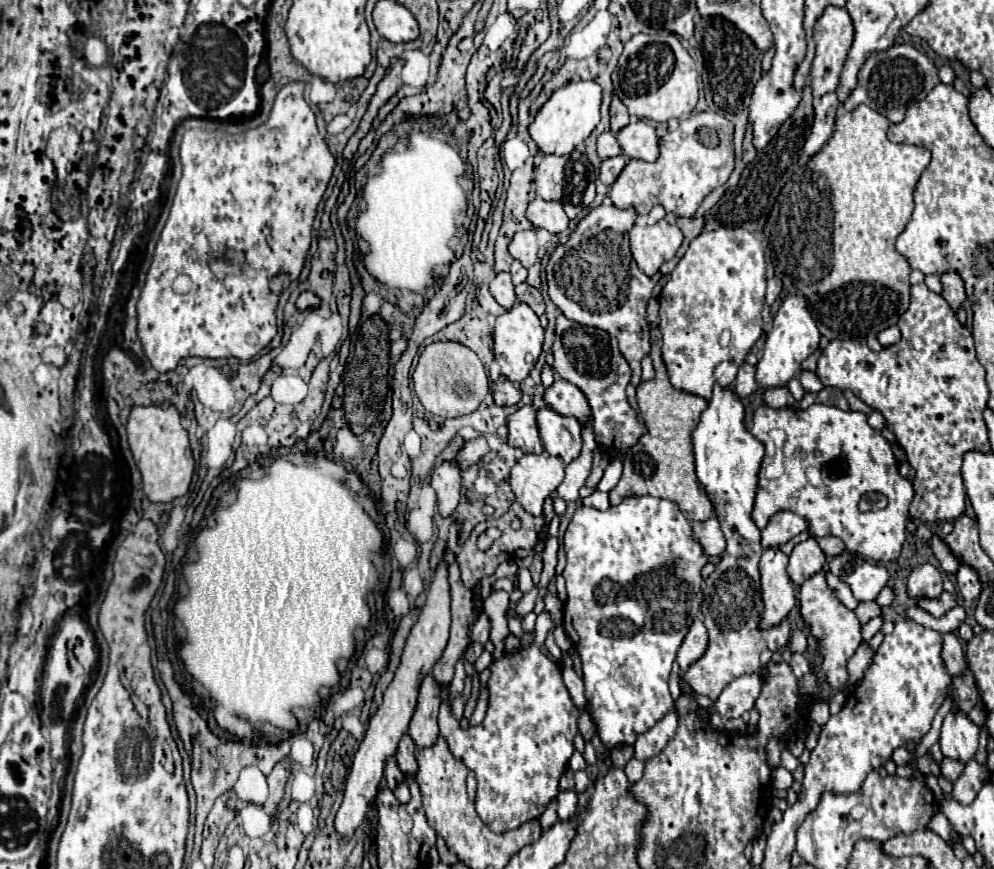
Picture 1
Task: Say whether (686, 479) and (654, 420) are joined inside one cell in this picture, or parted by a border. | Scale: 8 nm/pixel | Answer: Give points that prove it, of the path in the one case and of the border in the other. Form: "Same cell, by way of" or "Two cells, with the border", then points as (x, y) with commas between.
Same cell, by way of (678, 429)

